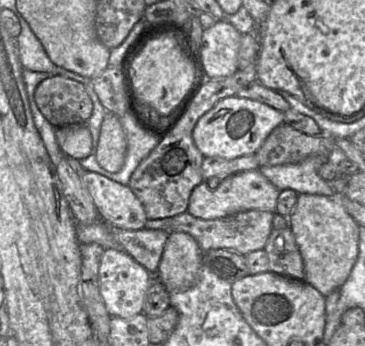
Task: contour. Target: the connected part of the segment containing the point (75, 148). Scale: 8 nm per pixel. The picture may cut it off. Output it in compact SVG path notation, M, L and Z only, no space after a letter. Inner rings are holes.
M85 123L55 128L55 137L65 156L80 161L91 154L92 137Z

